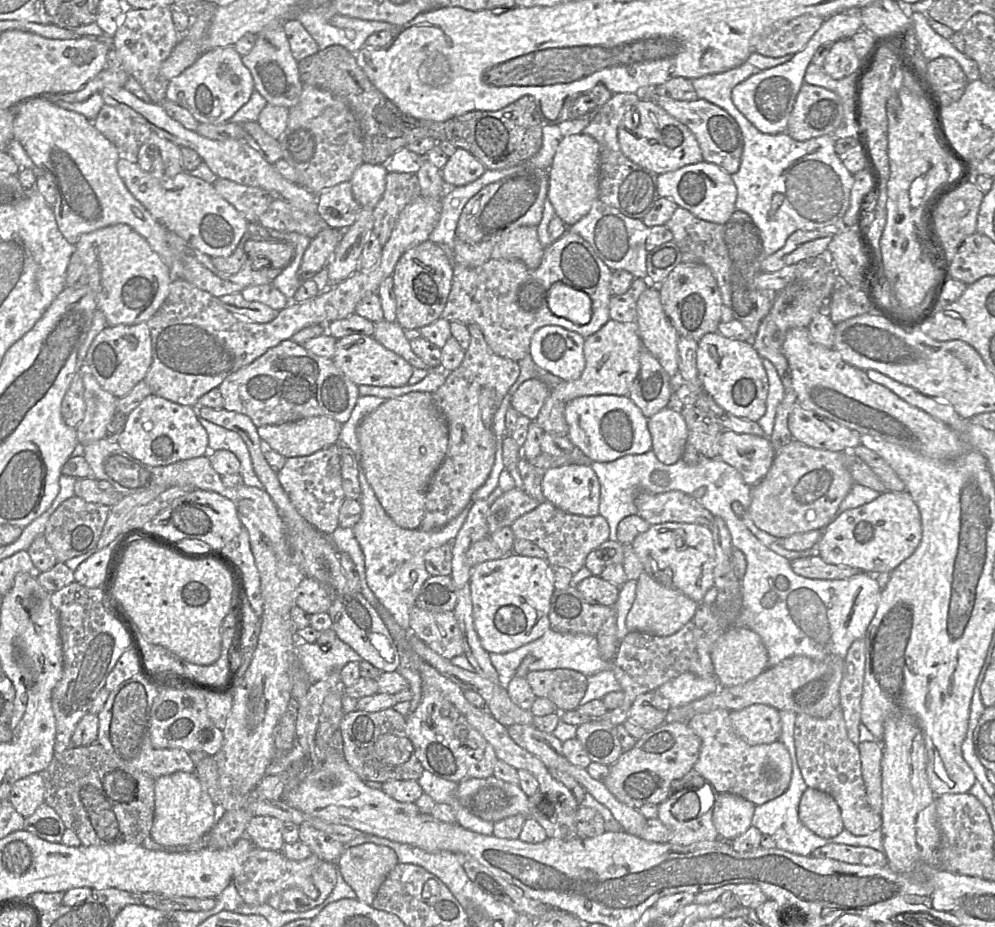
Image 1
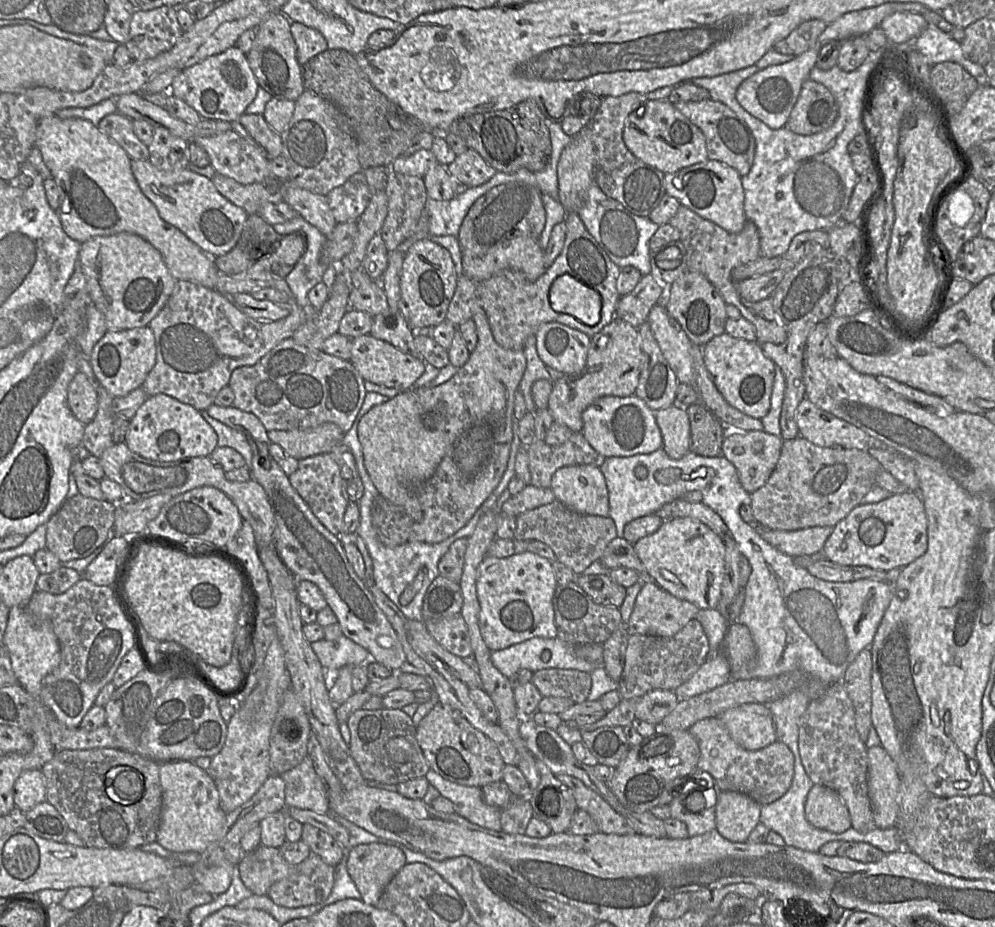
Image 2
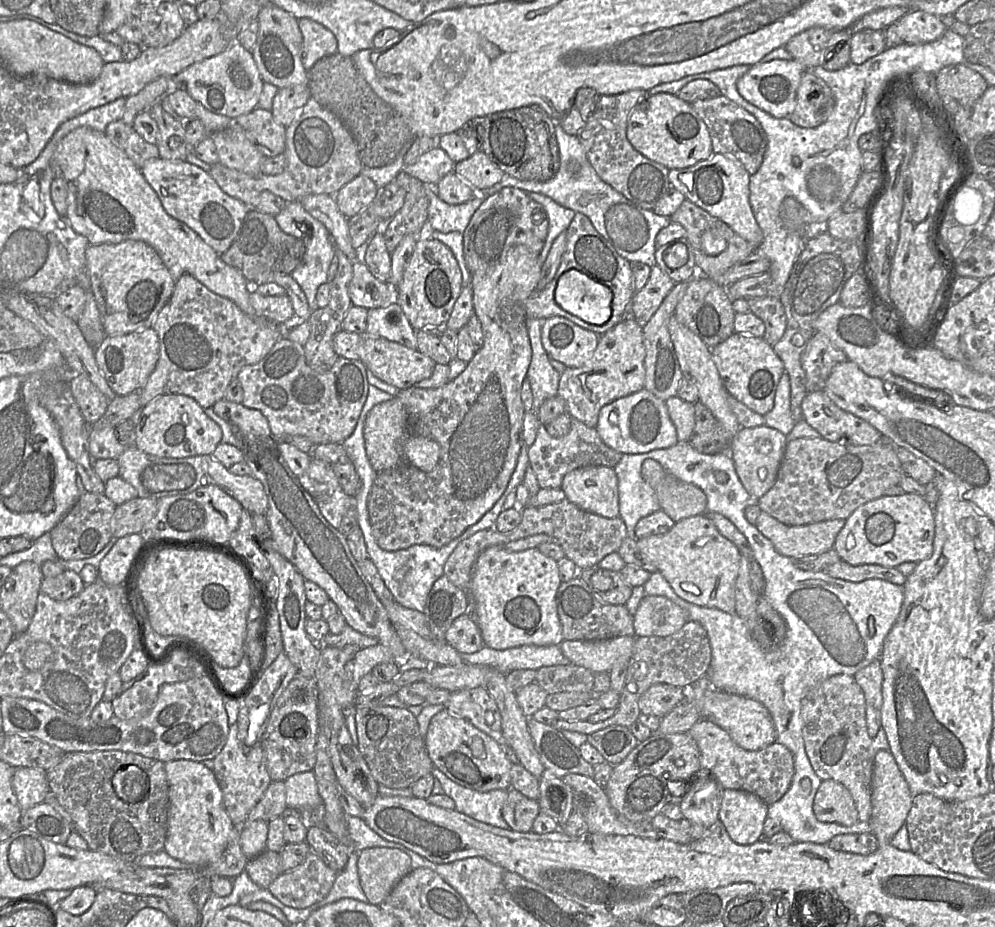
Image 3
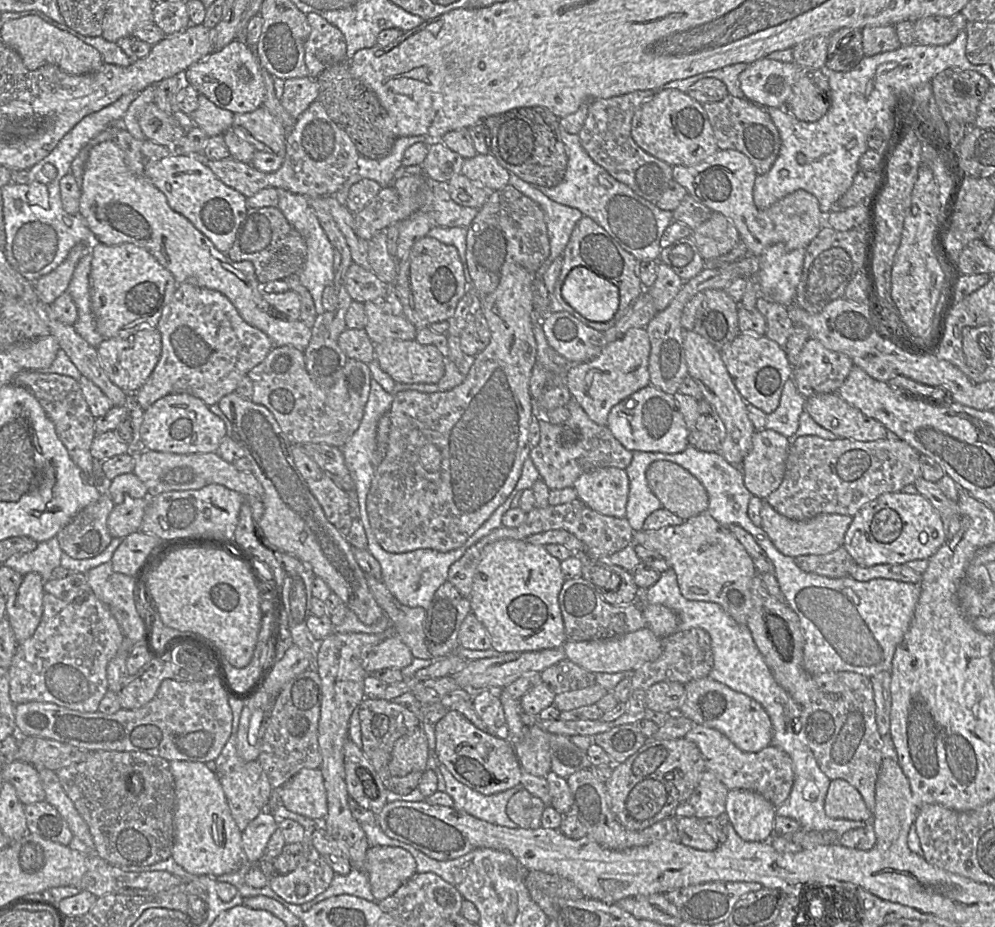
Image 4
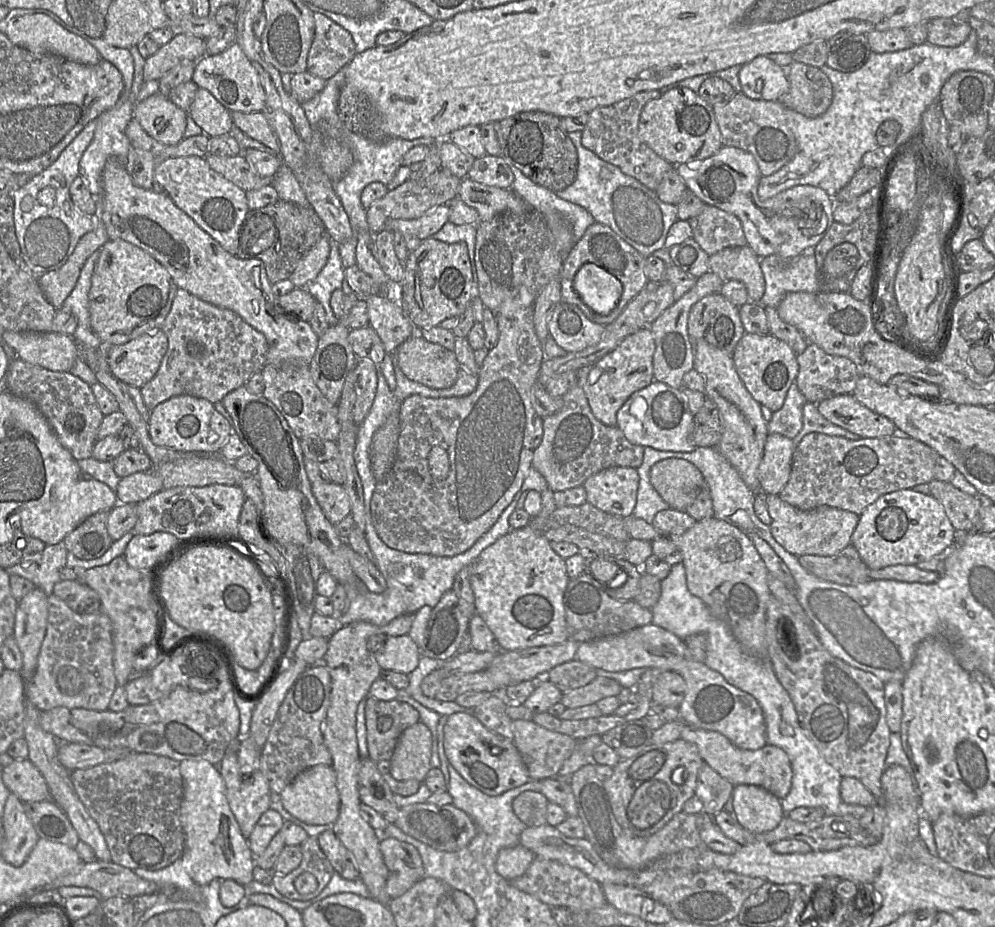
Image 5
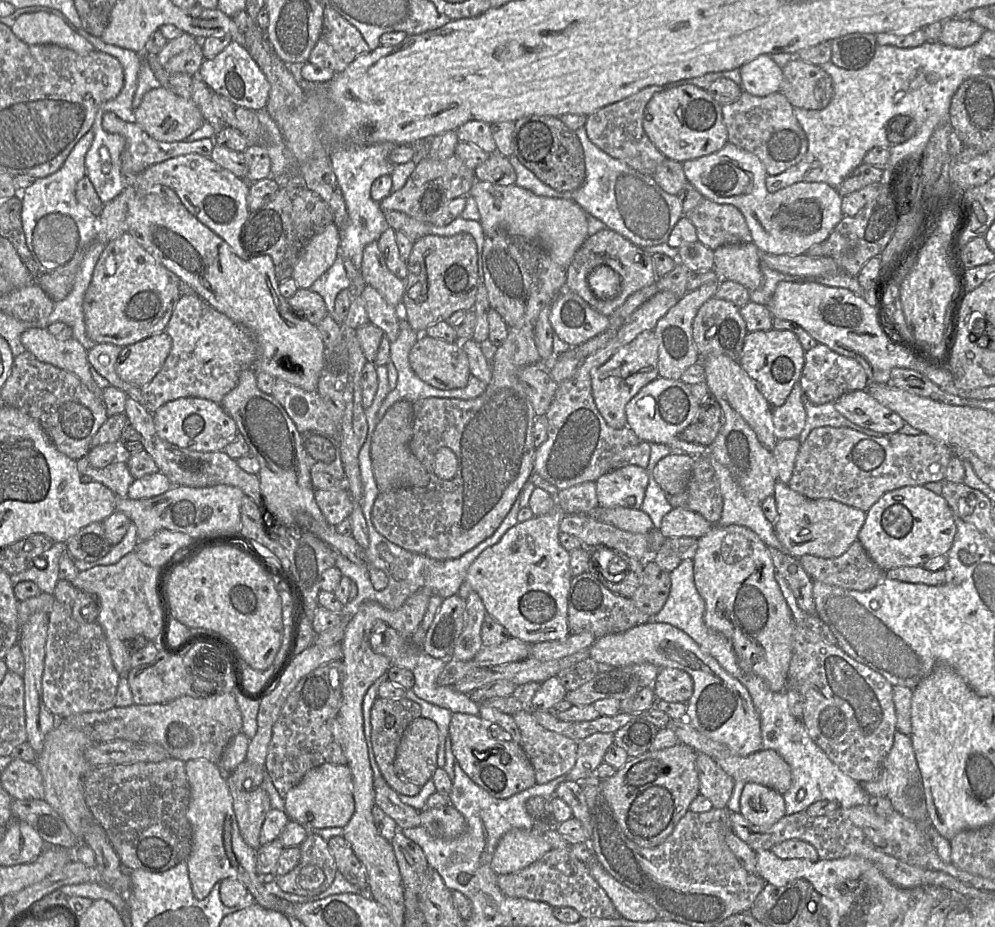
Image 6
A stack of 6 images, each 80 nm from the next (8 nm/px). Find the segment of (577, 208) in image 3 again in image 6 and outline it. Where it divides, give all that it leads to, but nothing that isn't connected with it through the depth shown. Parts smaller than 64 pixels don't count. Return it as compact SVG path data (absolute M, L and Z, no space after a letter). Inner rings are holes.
M585 126L574 133L583 147L586 177L580 188L570 192L570 198L634 245L645 248L667 242L674 226L684 216L678 195L665 192L653 176L642 174L602 151L588 138Z

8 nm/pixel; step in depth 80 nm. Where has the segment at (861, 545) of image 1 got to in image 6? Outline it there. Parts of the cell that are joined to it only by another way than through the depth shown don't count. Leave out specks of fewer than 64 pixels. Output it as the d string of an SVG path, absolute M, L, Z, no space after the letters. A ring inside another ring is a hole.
M906 486L885 493L871 506L861 527L859 541L870 558L883 570L898 567L923 566L928 560L948 553L957 532L955 517L942 495L937 495L922 486Z

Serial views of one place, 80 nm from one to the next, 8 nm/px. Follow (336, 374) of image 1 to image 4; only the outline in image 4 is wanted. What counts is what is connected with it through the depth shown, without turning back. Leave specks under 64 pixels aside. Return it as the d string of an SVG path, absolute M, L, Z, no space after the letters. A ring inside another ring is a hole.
M291 345L274 346L266 358L248 372L247 377L253 384L250 400L265 406L274 415L290 442L297 445L324 443L337 448L341 448L358 429L372 381L367 364L348 358L336 383L330 388L322 388L310 377L305 365L304 352Z

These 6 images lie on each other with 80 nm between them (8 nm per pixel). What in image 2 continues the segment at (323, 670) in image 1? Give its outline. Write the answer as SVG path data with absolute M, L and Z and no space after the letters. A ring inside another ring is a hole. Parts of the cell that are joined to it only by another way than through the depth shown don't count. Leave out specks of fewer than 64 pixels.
M343 634L335 641L324 638L315 641L311 643L311 648L325 669L329 682L344 666L365 664L370 661L369 652Z

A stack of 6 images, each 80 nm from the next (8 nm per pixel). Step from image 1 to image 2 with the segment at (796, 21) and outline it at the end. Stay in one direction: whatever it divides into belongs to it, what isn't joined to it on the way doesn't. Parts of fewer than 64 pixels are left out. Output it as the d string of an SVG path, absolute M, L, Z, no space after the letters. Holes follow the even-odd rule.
M820 19L802 22L784 39L776 42L772 49L782 53L797 56L814 47L827 23Z

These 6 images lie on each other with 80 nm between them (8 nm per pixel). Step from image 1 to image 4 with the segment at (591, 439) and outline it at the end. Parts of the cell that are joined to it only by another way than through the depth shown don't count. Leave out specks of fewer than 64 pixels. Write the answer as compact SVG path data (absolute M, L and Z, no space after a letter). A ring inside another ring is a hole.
M648 385L613 406L608 414L607 428L627 449L674 454L684 451L688 443L688 430L673 395Z

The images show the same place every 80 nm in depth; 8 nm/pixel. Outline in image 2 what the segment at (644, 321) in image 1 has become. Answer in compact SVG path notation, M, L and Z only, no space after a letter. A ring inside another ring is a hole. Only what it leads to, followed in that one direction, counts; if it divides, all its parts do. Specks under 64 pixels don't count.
M660 303L651 308L646 322L678 382L691 385L693 368L690 348L693 343L689 337Z

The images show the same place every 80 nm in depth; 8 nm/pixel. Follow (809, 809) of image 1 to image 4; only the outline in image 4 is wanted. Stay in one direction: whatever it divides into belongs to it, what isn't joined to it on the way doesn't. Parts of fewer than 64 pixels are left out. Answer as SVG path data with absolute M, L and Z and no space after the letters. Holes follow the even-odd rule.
M842 779L831 780L824 800L824 811L832 819L871 821L871 812L861 794Z

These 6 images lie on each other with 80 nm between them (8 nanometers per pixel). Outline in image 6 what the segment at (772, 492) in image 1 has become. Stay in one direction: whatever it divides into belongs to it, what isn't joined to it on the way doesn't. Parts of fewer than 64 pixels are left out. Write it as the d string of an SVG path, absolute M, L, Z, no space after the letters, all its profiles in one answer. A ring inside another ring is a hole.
M830 426L818 427L813 429L809 433L807 438L802 443L800 443L800 447L795 459L792 477L788 483L788 486L795 492L802 494L803 496L809 499L835 500L842 504L860 509L865 513L867 513L868 510L871 508L871 506L875 504L880 499L880 497L887 492L903 488L906 486L922 486L929 482L945 481L947 466L952 457L953 454L951 449L944 442L924 433L920 433L919 435L893 433L890 434L889 436L875 437L847 427L840 427L840 428L835 428Z

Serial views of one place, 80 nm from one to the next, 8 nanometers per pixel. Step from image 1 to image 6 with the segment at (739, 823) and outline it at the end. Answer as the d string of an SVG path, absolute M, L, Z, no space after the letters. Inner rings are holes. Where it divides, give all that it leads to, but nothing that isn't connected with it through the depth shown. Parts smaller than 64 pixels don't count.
M747 782L740 797L739 813L754 825L770 826L785 816L784 796L777 791Z

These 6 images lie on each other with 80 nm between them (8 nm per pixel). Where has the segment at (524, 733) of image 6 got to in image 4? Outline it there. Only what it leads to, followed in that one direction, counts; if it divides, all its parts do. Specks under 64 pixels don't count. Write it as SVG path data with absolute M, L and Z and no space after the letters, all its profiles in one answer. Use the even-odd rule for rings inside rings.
M537 725L525 728L521 742L513 744L522 769L532 775L546 777L551 770L551 733Z

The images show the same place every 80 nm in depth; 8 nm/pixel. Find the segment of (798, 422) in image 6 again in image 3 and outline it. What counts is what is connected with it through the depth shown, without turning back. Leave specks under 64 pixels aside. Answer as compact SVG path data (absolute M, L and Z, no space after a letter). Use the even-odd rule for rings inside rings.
M785 371L777 385L773 408L764 415L764 420L764 425L779 430L785 436L796 424L790 410L790 381Z

